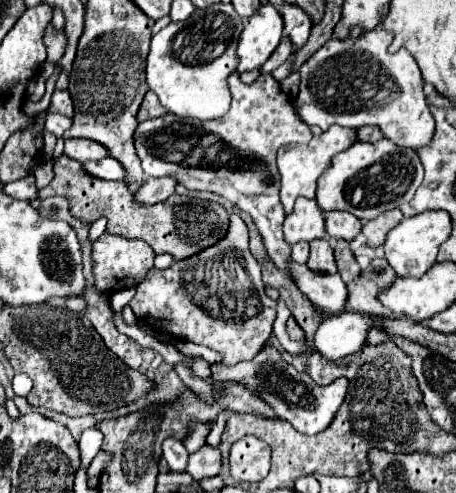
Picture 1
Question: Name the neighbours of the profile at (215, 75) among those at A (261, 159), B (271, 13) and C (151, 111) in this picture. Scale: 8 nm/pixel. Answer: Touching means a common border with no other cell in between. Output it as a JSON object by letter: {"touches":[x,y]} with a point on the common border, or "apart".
{"A":{"touches":[213,118]},"B":{"touches":[237,45]},"C":{"touches":[157,98]}}

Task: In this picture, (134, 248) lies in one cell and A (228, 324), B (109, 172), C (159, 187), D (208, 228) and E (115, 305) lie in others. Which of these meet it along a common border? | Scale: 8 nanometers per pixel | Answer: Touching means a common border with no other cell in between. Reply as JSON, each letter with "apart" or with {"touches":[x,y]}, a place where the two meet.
{"A":{"touches":[144,277]},"B":"apart","C":"apart","D":{"touches":[134,238]},"E":{"touches":[120,289]}}

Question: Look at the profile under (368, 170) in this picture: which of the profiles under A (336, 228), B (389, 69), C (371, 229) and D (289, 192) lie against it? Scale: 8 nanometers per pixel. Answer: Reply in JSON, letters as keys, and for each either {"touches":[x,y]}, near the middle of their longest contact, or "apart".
{"A":{"touches":[349,213]},"B":{"touches":[400,145]},"C":{"touches":[381,214]},"D":{"touches":[330,165]}}

